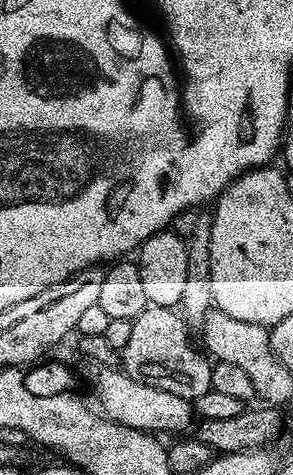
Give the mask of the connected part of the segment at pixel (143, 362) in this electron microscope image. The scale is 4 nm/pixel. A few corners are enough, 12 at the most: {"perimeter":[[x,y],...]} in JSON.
{"perimeter":[[145,307],[119,353],[135,381],[196,401],[214,364],[174,308]]}

